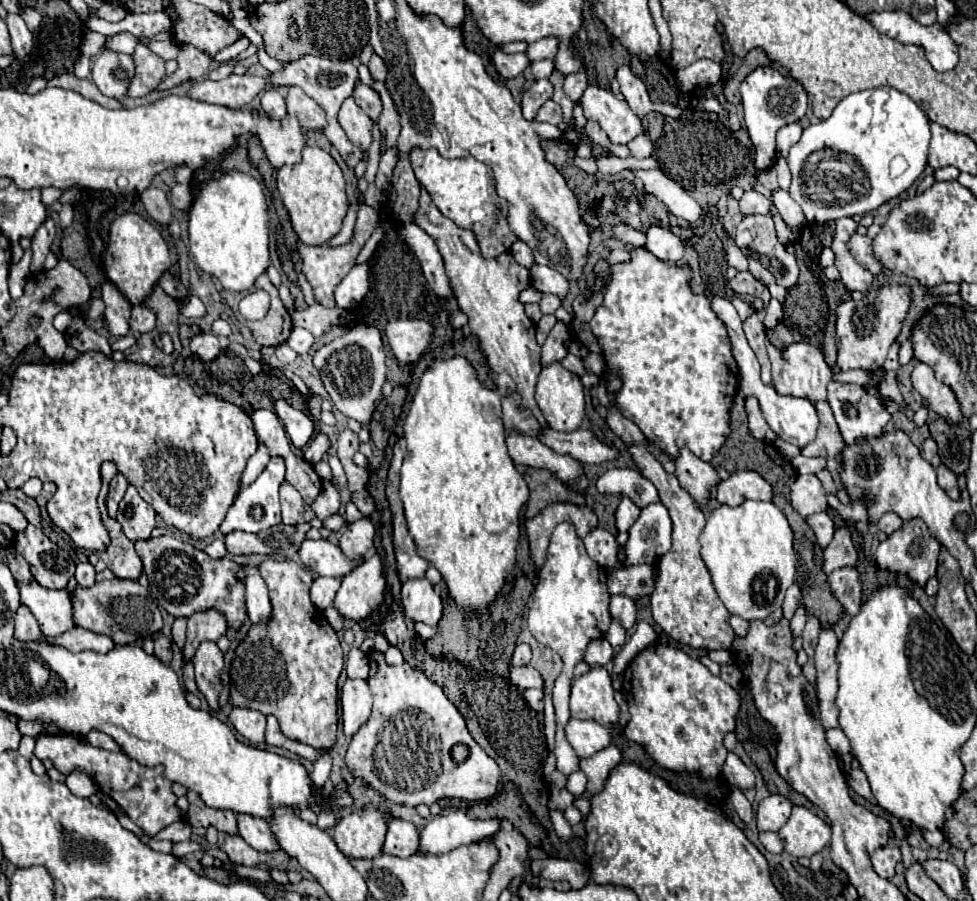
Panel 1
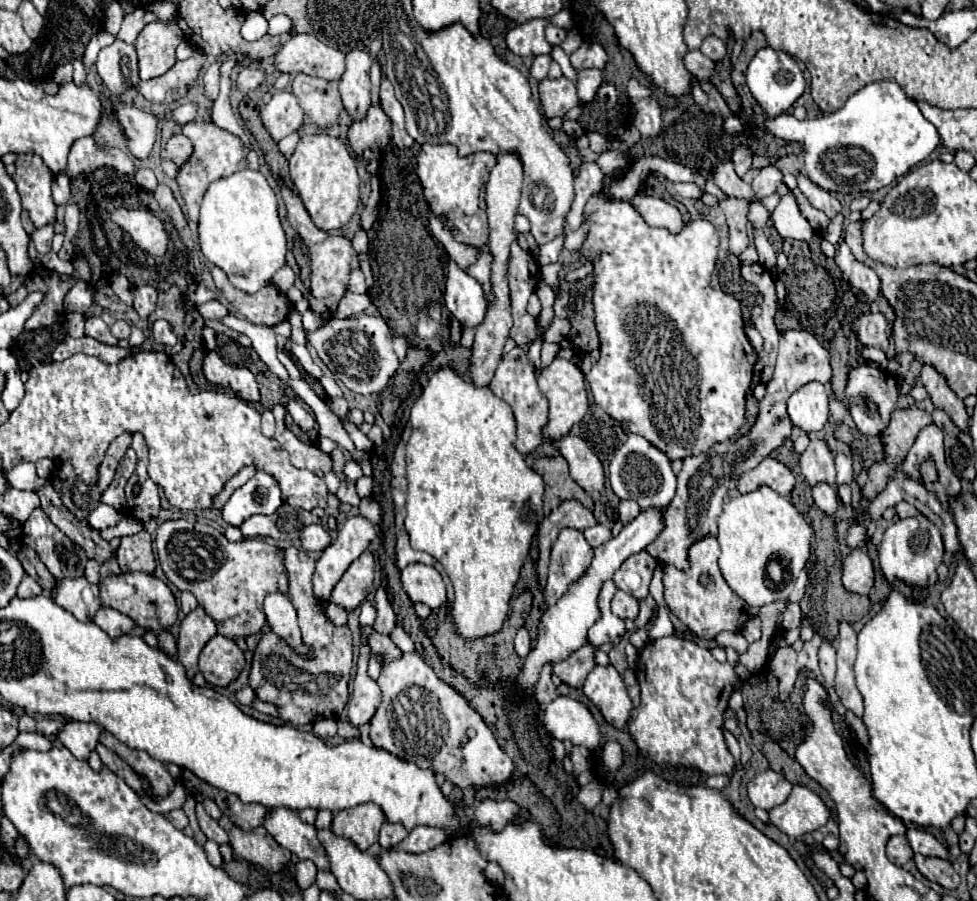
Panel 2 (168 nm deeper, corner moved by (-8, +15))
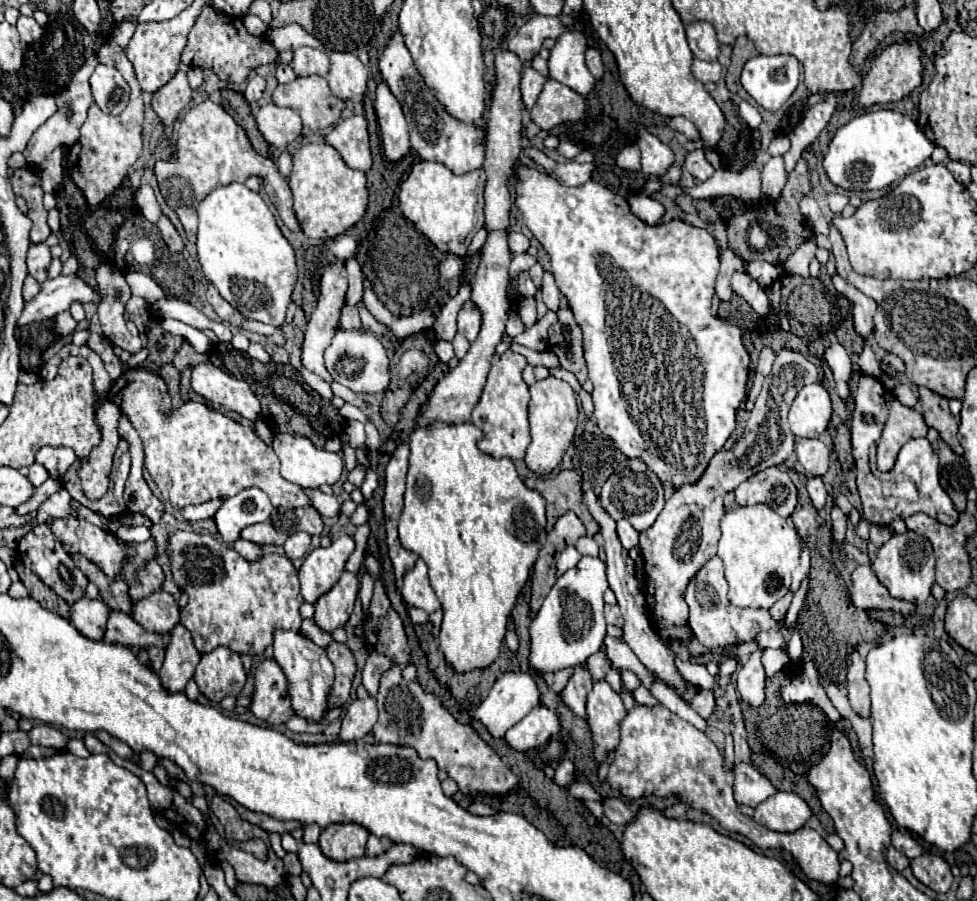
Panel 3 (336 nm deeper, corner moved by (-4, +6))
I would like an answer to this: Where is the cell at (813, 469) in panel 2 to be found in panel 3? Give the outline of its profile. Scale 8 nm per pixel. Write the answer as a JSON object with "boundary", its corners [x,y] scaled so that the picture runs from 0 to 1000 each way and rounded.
{"boundary":[[[815,487],[815,505],[829,527],[841,529],[847,523],[850,498],[839,487]]]}

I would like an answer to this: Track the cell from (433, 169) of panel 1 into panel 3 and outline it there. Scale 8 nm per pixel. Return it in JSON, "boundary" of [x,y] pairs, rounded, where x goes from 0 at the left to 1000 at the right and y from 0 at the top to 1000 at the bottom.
{"boundary":[[[430,179],[409,205],[409,232],[414,241],[448,274],[448,279],[461,279],[469,285],[475,285],[485,259],[495,252],[495,205],[495,188],[465,194],[452,181]]]}

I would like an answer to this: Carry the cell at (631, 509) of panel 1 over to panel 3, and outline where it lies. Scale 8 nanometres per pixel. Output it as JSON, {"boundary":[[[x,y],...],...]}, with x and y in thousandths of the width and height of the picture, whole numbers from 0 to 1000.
{"boundary":[[[641,576],[633,578],[633,587],[631,589],[633,589],[633,598],[635,598],[639,609],[645,612],[645,609],[653,607],[653,589]]]}

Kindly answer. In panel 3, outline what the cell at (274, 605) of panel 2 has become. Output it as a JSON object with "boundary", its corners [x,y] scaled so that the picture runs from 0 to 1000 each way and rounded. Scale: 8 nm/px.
{"boundary":[[[282,700],[280,703],[280,731],[295,754],[299,787],[305,796],[328,802],[336,789],[336,774],[342,758],[342,738],[334,729],[334,720],[321,716],[309,703]]]}

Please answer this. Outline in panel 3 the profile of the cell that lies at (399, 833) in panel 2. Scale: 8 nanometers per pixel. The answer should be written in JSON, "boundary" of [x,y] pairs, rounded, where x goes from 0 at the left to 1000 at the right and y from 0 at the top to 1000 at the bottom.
{"boundary":[[[379,927],[379,929],[377,929],[377,936],[375,936],[375,949],[377,949],[377,951],[385,951],[387,947],[395,947],[395,942],[399,942],[399,938],[401,938],[399,931]]]}

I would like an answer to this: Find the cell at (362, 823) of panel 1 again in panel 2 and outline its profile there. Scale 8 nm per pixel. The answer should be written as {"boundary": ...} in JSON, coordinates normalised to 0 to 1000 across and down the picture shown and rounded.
{"boundary":[[[377,890],[342,903],[338,919],[342,926],[360,932],[368,943],[377,943],[387,935],[387,923],[393,912],[395,906],[391,897],[383,890]]]}

